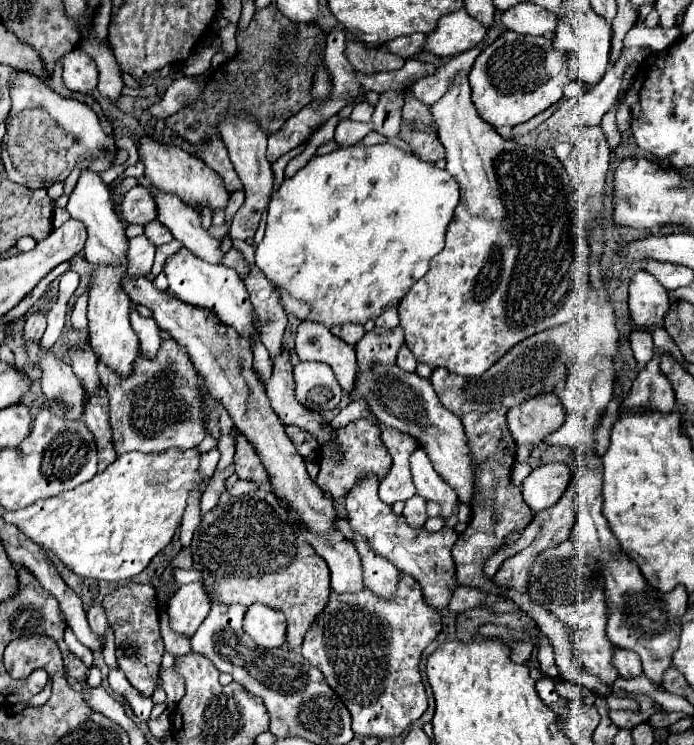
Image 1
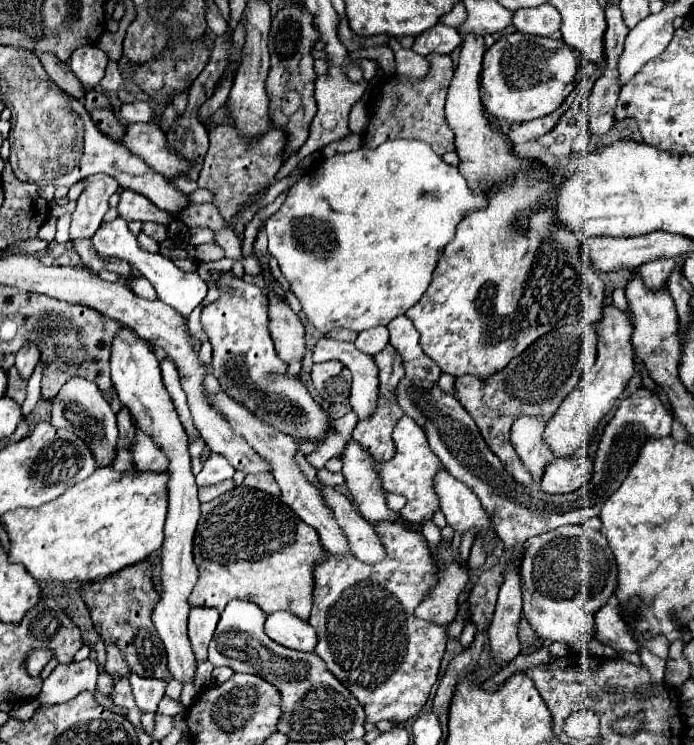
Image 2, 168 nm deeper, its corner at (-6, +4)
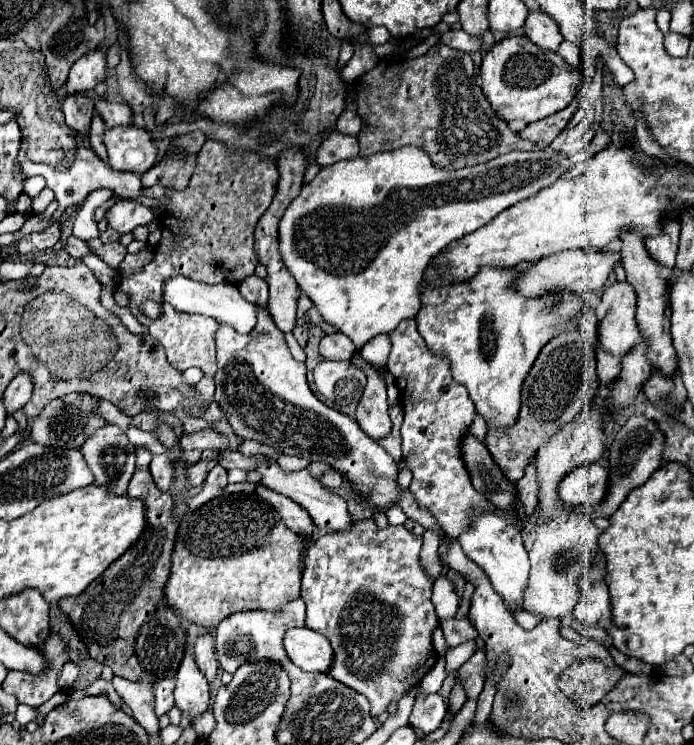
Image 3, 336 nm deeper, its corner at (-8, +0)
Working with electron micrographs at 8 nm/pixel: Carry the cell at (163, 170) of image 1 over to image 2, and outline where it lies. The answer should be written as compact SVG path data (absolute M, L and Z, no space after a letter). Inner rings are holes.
M126 124L124 136L120 140L132 154L140 156L158 174L172 178L186 172L190 166L180 156L172 154L166 144L166 134L158 124Z

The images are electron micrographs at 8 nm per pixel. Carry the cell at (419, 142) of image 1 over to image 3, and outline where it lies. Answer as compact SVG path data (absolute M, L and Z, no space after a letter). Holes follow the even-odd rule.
M432 46L420 58L380 62L354 84L362 130L358 134L360 156L394 150L406 144L428 152L438 168L458 170L488 162L510 150L534 150L536 144L522 140L504 120L492 114L488 100L474 78L470 54L450 46Z

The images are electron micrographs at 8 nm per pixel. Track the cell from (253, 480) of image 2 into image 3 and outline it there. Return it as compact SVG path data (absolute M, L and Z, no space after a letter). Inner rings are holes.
M262 484L256 486L256 494L262 500L266 500L282 516L282 520L286 522L288 528L292 528L294 532L300 532L300 534L308 536L308 540L312 538L314 524L312 524L312 518L306 514L306 510L302 506L298 506L294 500L290 500L290 498L286 498L282 494L276 494L276 492L268 490Z

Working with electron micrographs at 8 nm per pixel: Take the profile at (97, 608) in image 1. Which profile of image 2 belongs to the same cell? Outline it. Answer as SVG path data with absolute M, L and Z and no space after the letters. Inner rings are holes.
M108 644L108 646L106 646L106 652L108 652L108 660L106 660L104 670L106 670L108 674L118 674L118 676L128 678L128 676L130 676L130 668L128 668L126 660L122 658L120 650L116 650L114 644Z

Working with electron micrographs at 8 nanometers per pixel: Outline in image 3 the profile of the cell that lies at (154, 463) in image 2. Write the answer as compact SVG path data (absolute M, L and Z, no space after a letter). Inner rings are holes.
M154 455L152 462L150 462L150 472L152 472L152 478L154 478L156 486L158 486L162 492L166 492L168 486L170 486L170 482L172 482L174 478L173 468L167 457L165 455Z

